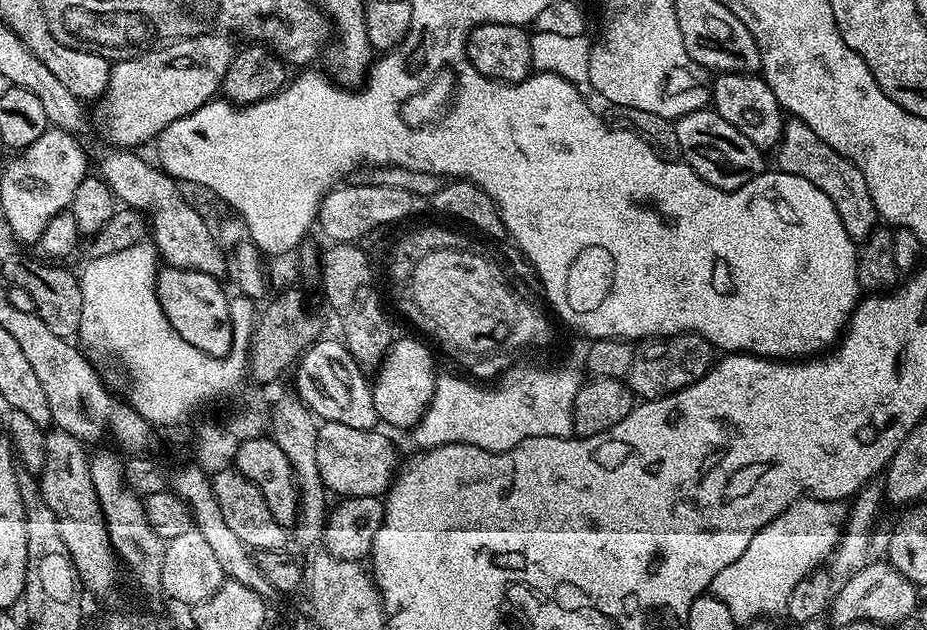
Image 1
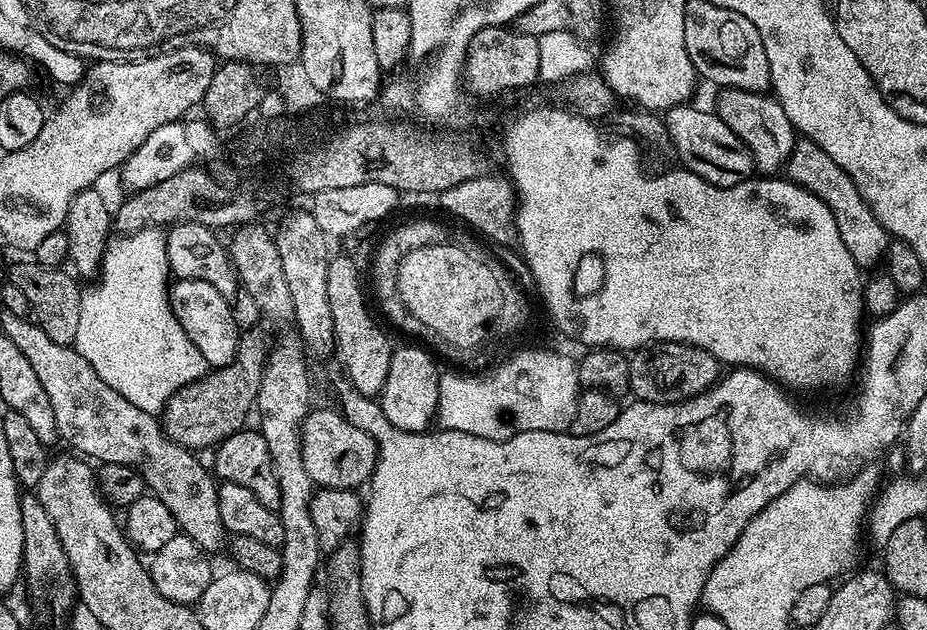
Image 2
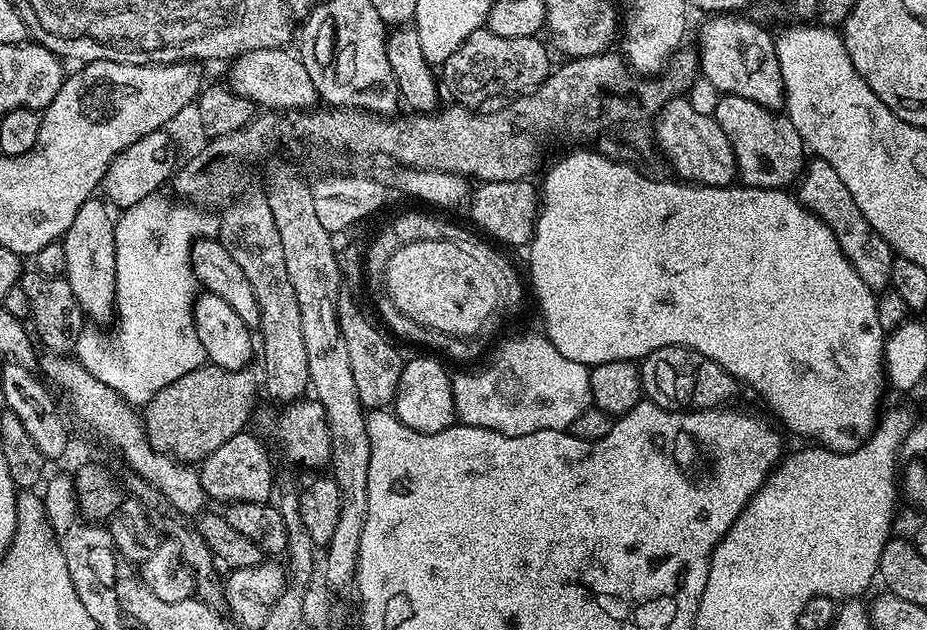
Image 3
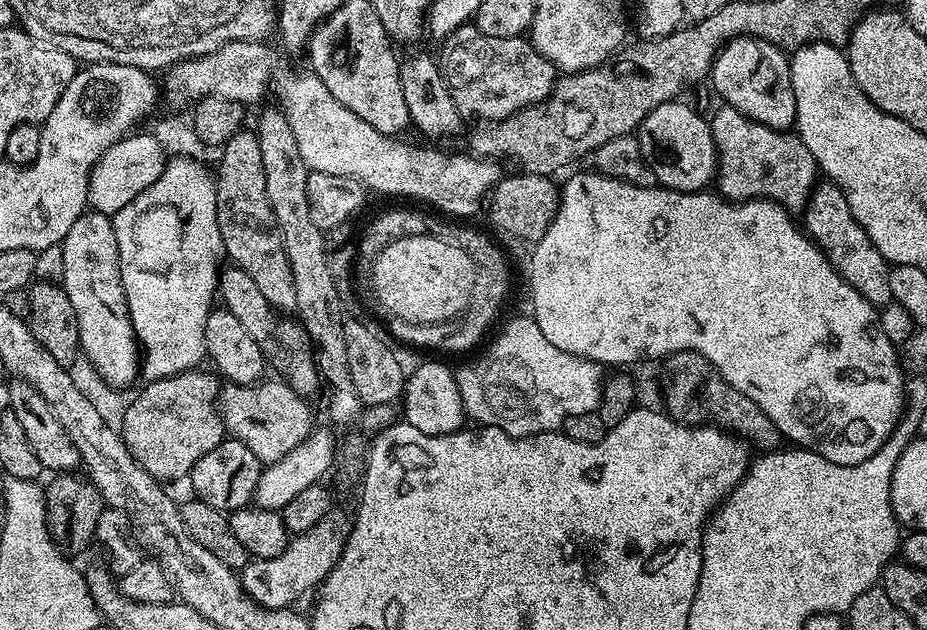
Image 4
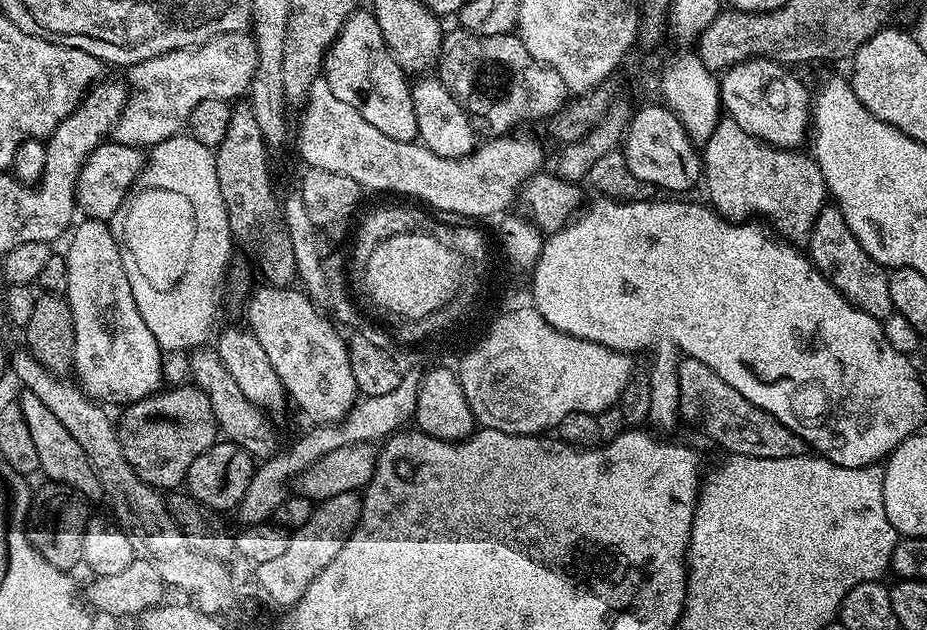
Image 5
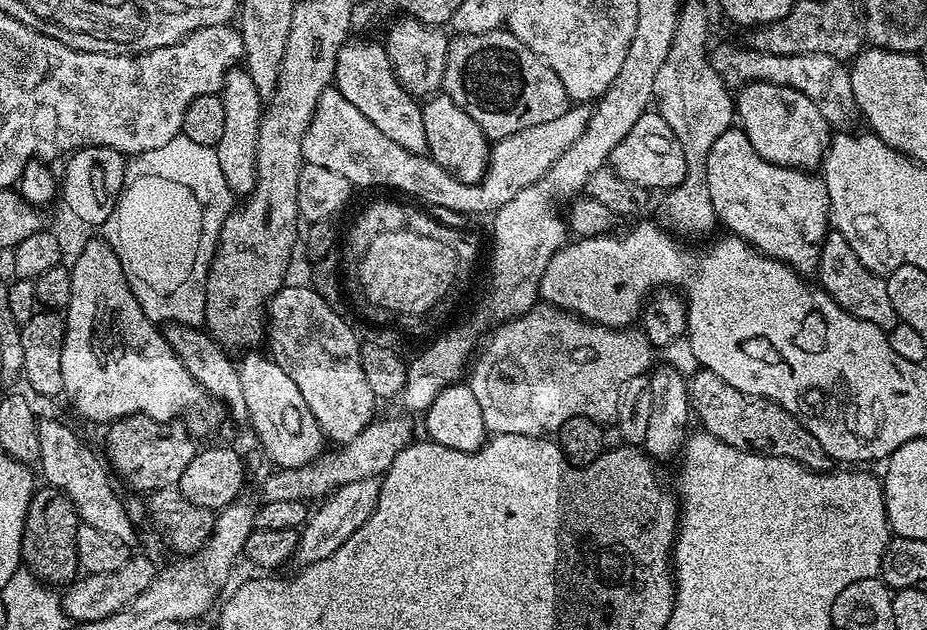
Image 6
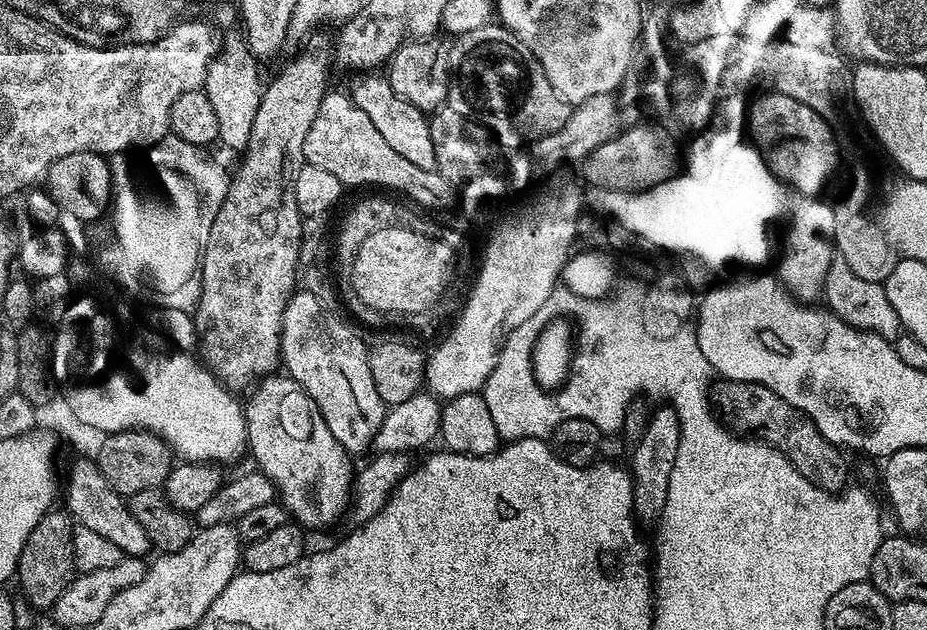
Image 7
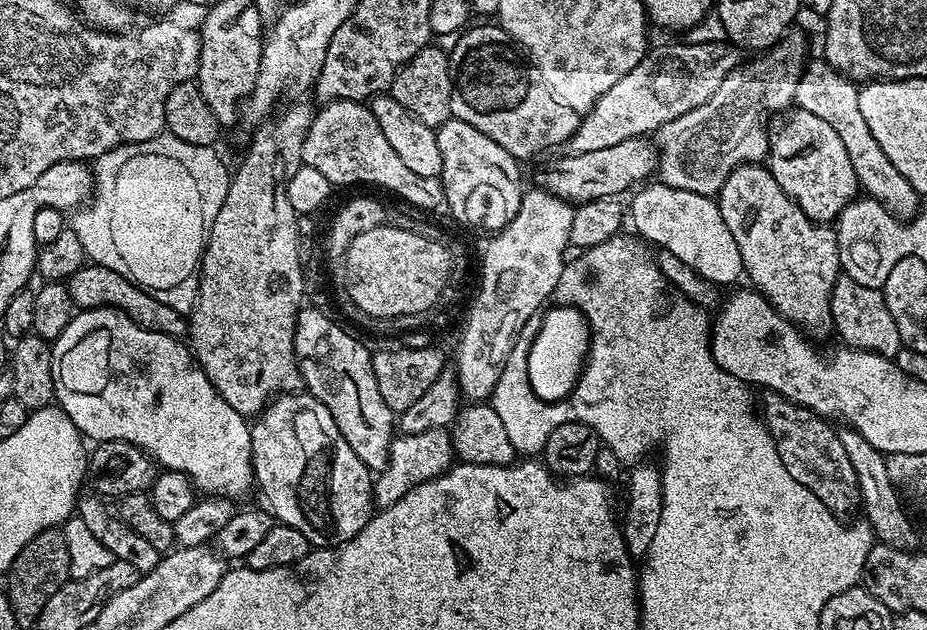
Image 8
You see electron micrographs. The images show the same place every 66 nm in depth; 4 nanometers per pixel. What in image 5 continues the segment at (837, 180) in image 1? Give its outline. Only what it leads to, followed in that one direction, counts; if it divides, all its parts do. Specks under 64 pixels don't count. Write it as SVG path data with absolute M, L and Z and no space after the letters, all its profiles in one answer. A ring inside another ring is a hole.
M826 206L821 210L812 227L812 233L808 235L806 252L815 268L850 303L858 306L858 310L870 314L875 320L881 322L894 312L888 285L888 272L883 264L874 262L874 258L870 258L866 250L862 250L862 242L858 242L858 238L850 234L850 226L846 226L840 208Z

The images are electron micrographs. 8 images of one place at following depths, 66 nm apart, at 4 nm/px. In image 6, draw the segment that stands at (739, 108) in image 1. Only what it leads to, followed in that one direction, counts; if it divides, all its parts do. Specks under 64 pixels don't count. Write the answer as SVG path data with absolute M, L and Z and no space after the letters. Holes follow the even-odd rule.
M731 126L710 147L708 156L708 186L719 223L725 224L731 235L751 244L758 252L789 264L795 272L815 273L820 266L820 248L830 231L830 194L819 175L803 168L787 168L766 162L746 138L744 129Z

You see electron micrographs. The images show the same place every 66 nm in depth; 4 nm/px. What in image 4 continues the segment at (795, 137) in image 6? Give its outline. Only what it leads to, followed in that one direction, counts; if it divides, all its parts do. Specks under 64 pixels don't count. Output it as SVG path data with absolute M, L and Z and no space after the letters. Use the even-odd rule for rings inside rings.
M739 36L729 40L712 61L710 81L727 107L746 114L762 126L788 130L796 123L794 86L790 78L790 60L779 48L757 36Z

